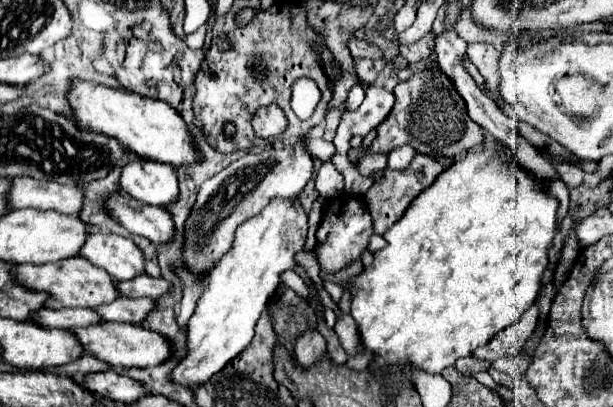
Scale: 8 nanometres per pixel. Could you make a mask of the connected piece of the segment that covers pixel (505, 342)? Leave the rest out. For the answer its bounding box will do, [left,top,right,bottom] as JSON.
[473,302,539,360]

